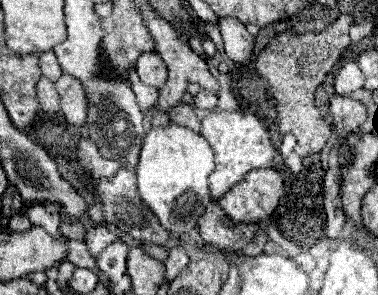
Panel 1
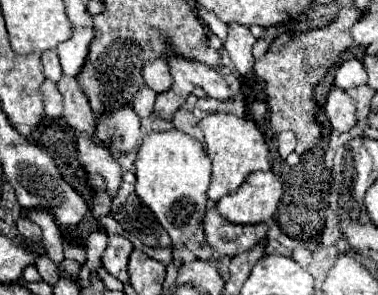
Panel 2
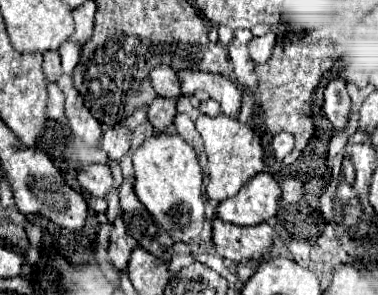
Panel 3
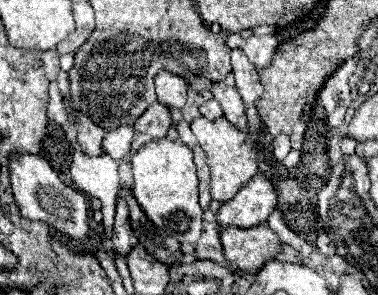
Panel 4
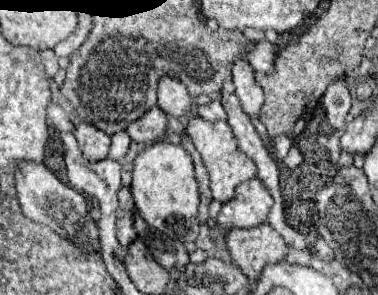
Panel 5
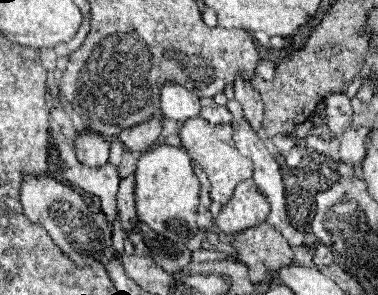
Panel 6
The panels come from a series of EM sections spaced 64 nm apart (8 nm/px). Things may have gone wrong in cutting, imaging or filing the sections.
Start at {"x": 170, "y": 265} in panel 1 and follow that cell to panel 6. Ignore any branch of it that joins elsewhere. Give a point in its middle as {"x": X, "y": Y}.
{"x": 166, "y": 186}

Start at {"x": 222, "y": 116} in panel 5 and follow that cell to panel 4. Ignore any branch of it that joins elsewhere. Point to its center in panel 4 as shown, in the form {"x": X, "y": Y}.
{"x": 212, "y": 110}

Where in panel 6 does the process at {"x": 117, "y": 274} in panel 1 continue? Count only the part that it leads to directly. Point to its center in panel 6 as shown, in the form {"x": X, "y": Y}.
{"x": 126, "y": 204}

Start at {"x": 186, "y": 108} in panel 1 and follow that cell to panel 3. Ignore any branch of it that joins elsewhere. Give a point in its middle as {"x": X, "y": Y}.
{"x": 186, "y": 128}

